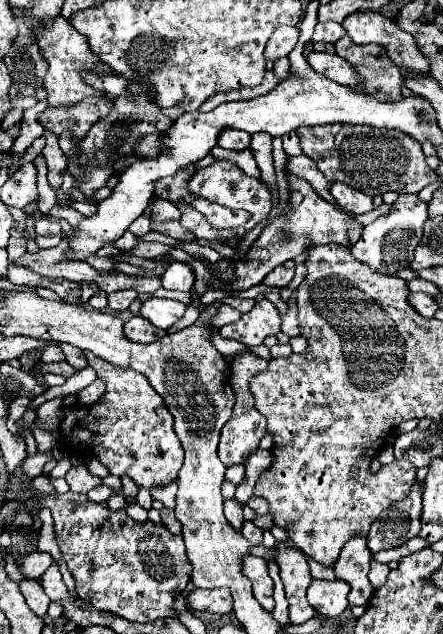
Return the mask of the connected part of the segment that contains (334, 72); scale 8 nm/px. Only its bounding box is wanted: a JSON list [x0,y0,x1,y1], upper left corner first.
[308,53,362,85]

